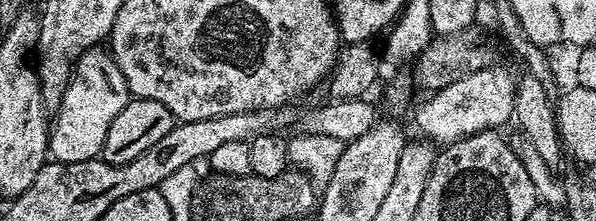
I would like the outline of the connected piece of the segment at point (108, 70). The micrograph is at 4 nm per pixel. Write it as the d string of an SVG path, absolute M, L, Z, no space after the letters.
M96 47L82 53L49 125L50 156L61 163L96 160L102 154L109 126L117 115L121 115L130 100L132 96L125 83L125 75L121 75L121 67L117 67L114 57L106 48Z

